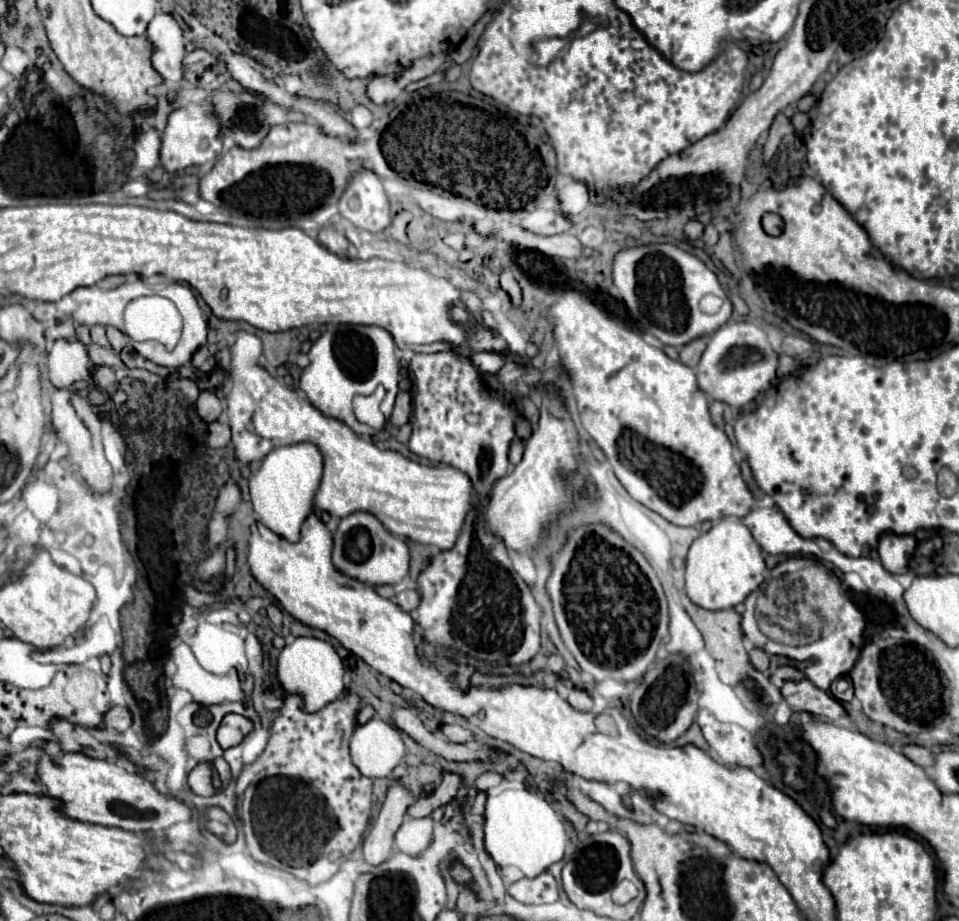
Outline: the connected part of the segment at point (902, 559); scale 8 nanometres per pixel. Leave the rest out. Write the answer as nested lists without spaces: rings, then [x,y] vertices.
[[[886,532],[878,540],[878,554],[882,566],[894,574],[906,574],[912,554],[916,548],[914,536],[900,536],[894,532]]]

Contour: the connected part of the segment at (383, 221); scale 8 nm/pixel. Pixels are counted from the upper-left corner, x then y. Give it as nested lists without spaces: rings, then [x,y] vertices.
[[[360,170],[360,174],[352,178],[348,190],[338,202],[338,208],[346,220],[368,232],[382,232],[392,222],[382,180],[370,170]]]

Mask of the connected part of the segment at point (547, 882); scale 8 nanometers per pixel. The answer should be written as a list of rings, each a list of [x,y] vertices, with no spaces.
[[[550,872],[536,878],[522,878],[508,886],[508,894],[522,904],[544,904],[558,900],[558,886]]]

